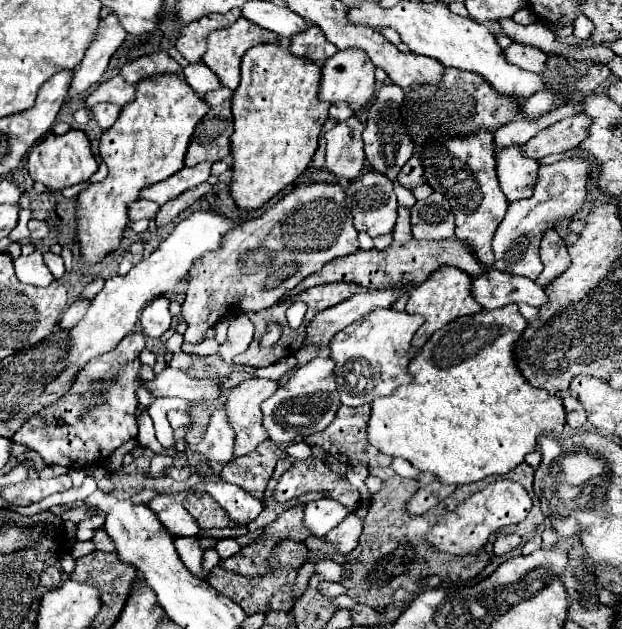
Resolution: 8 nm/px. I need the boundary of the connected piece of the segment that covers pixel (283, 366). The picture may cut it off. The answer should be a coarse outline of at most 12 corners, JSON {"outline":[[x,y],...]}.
{"outline":[[293,355],[280,362],[262,368],[255,368],[253,375],[274,379],[282,376],[297,364]]}

